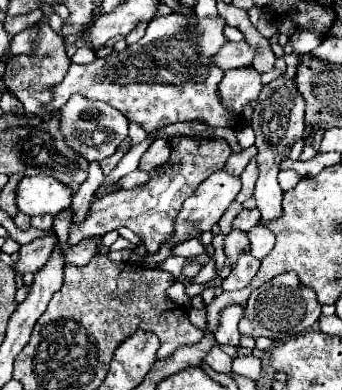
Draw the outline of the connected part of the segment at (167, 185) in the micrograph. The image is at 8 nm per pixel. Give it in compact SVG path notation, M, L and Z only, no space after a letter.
M172 137L170 139L170 159L152 171L150 179L134 187L132 191L114 191L100 199L94 199L90 205L90 211L82 223L72 223L68 233L68 243L76 245L82 239L88 237L102 237L108 231L114 231L118 227L132 229L142 243L146 245L148 253L158 251L158 247L170 239L166 235L172 235L174 231L174 219L190 191L196 191L196 187L210 177L212 173L224 169L228 157L232 155L228 143L224 139L200 139L200 137Z

